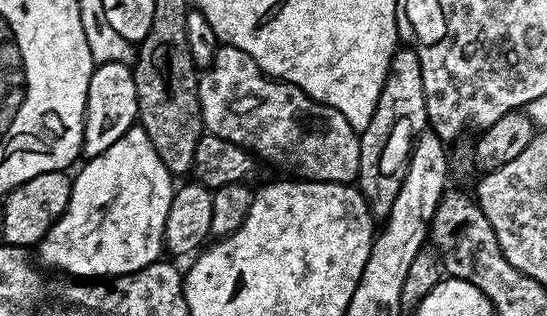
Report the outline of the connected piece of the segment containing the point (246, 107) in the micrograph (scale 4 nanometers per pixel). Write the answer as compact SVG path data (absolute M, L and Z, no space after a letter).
M227 45L217 46L216 54L212 56L211 63L208 64L206 70L200 75L200 104L202 105L204 129L207 134L217 135L226 141L234 141L234 145L245 147L247 151L252 152L257 160L265 159L266 162L273 163L276 167L285 167L285 169L288 170L285 172L295 173L304 181L350 184L355 184L357 182L358 157L360 156L360 136L357 128L352 127L350 121L346 121L346 117L342 117L342 113L338 113L338 109L314 101L306 92L302 89L298 89L293 83L281 83L280 80L265 75L264 70L262 70L249 55L242 53L242 49L234 49Z

